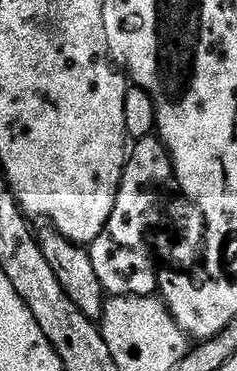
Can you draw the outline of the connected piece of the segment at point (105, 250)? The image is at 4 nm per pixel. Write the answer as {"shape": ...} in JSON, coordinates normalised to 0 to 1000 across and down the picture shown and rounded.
{"shape":[[[658,364],[574,380],[540,402],[485,566],[468,566],[468,588],[418,642],[371,660],[384,717],[401,717],[401,739],[418,739],[418,760],[460,798],[641,798],[667,784],[671,733],[662,744],[612,644],[679,593],[679,550],[662,526],[692,512],[696,496],[726,499],[734,485],[713,407]]]}

